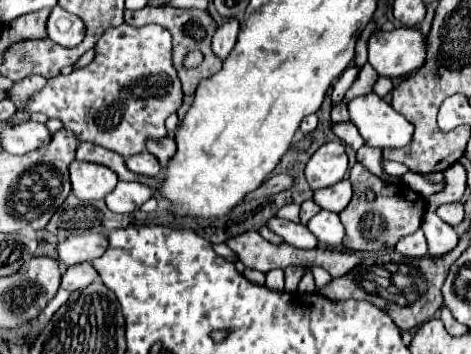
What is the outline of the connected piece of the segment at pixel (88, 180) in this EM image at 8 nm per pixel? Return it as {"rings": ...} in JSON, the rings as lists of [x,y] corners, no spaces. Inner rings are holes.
{"rings":[[[71,162],[71,190],[81,200],[103,200],[119,182],[117,174],[107,166],[93,162]]]}

